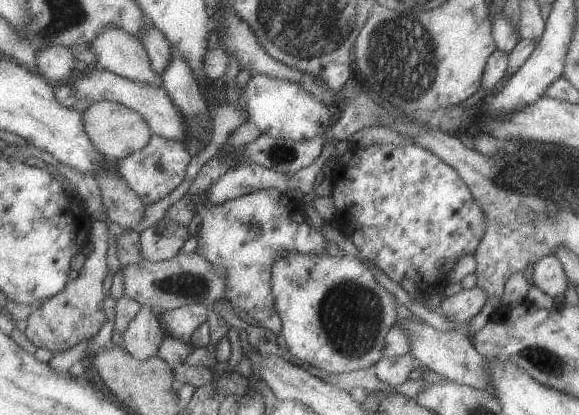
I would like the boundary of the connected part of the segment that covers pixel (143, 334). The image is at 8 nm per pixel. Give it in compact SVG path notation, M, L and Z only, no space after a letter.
M142 307L138 316L123 334L124 347L138 360L156 357L166 336L157 314L150 307Z

